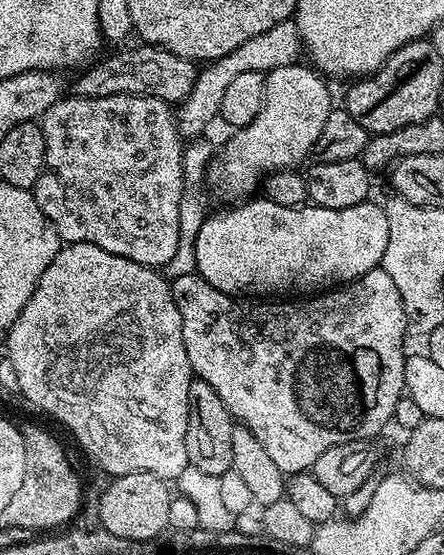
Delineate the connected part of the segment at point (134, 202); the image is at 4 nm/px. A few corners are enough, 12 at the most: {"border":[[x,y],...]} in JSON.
{"border":[[66,95],[31,189],[65,244],[164,269],[183,137],[159,98]]}

